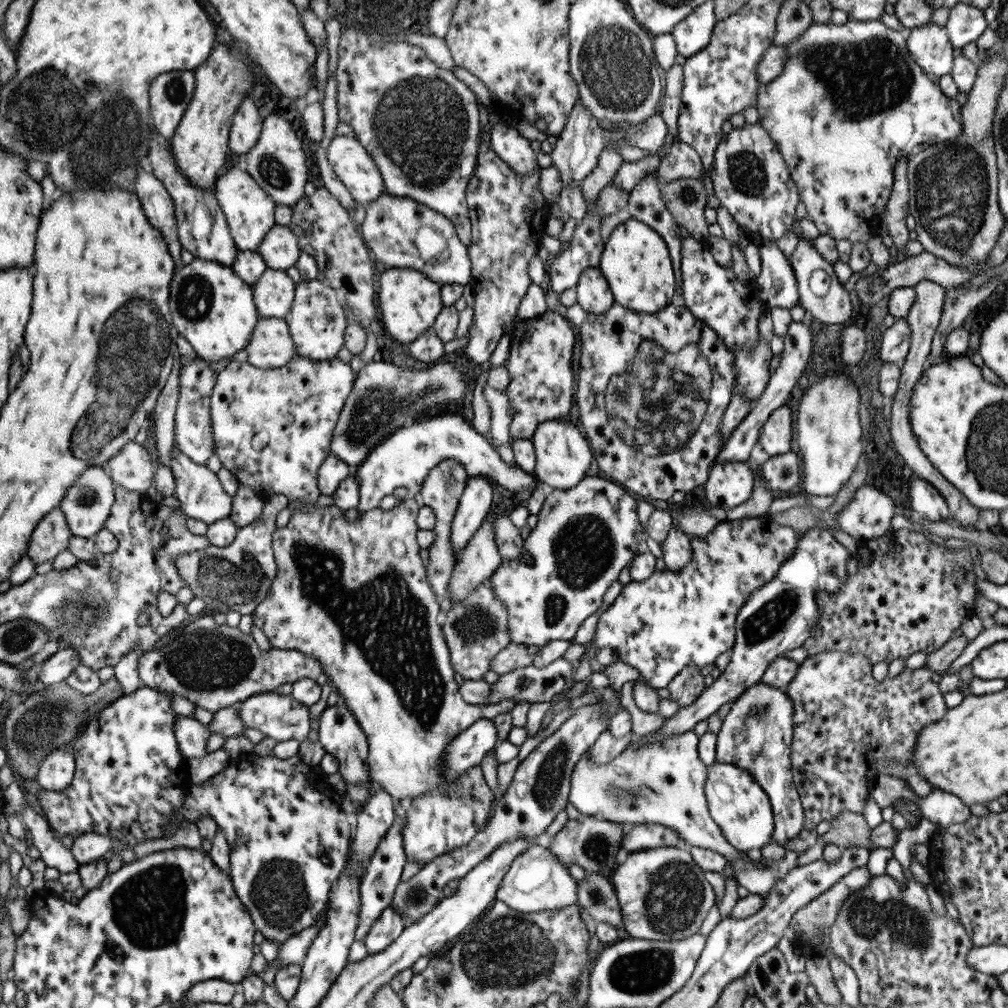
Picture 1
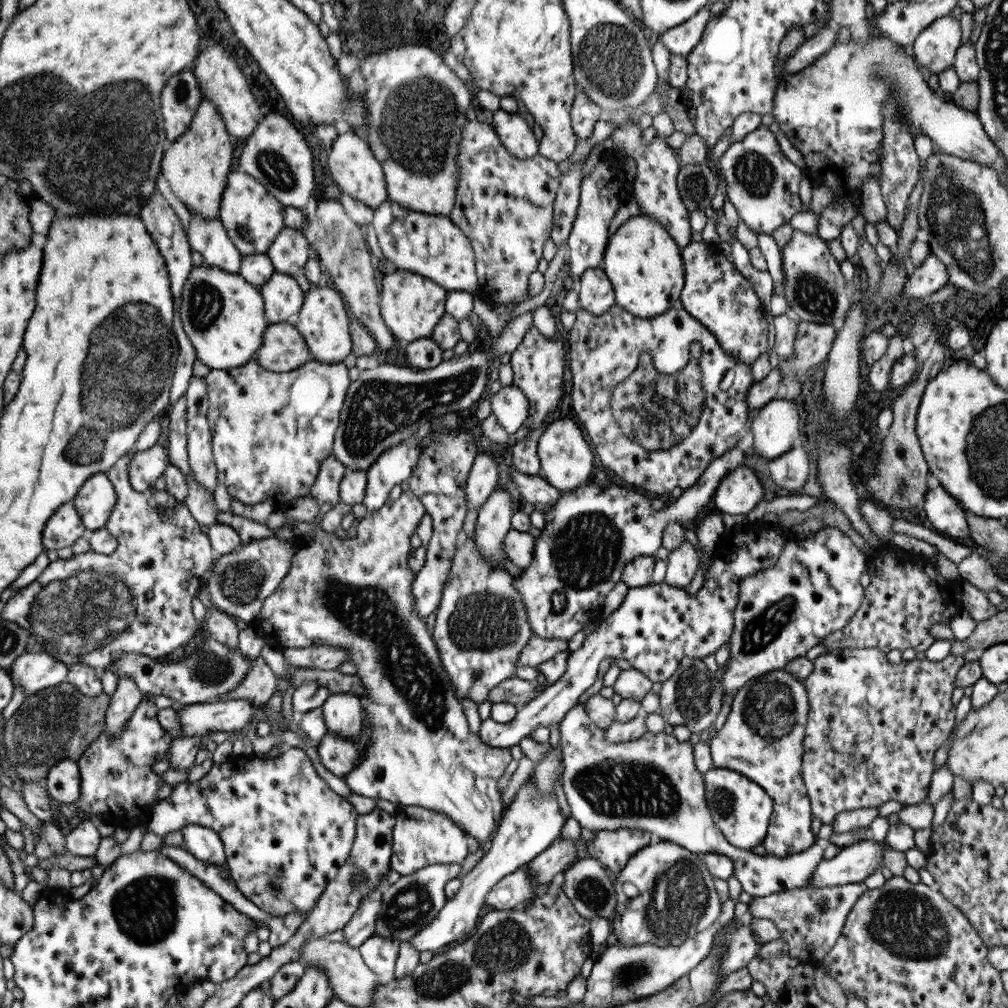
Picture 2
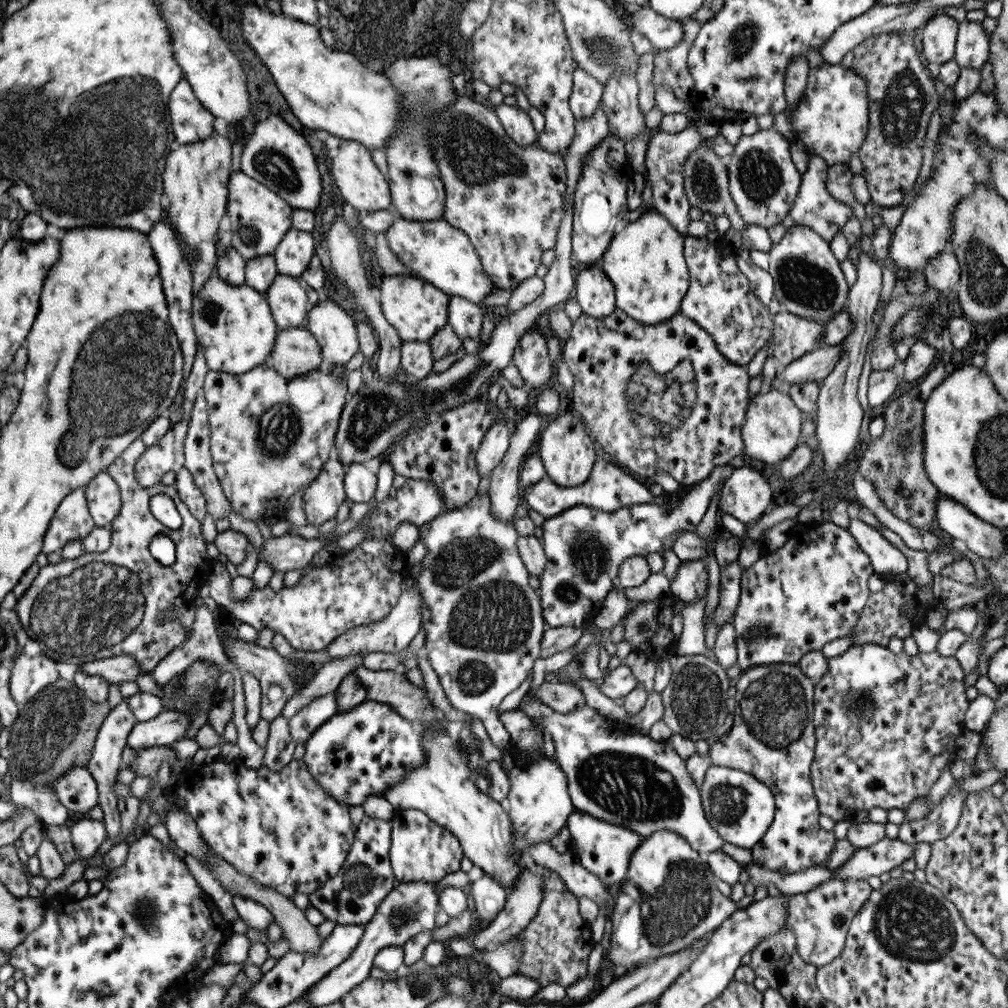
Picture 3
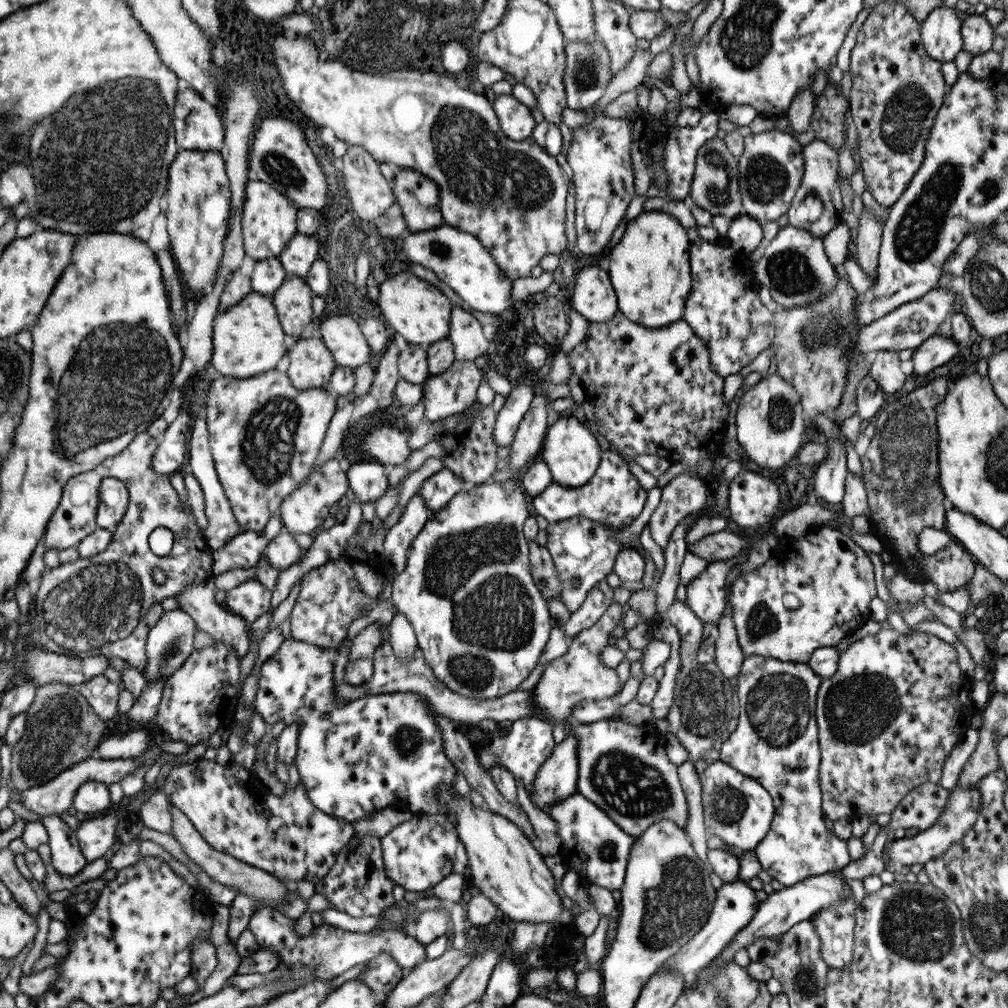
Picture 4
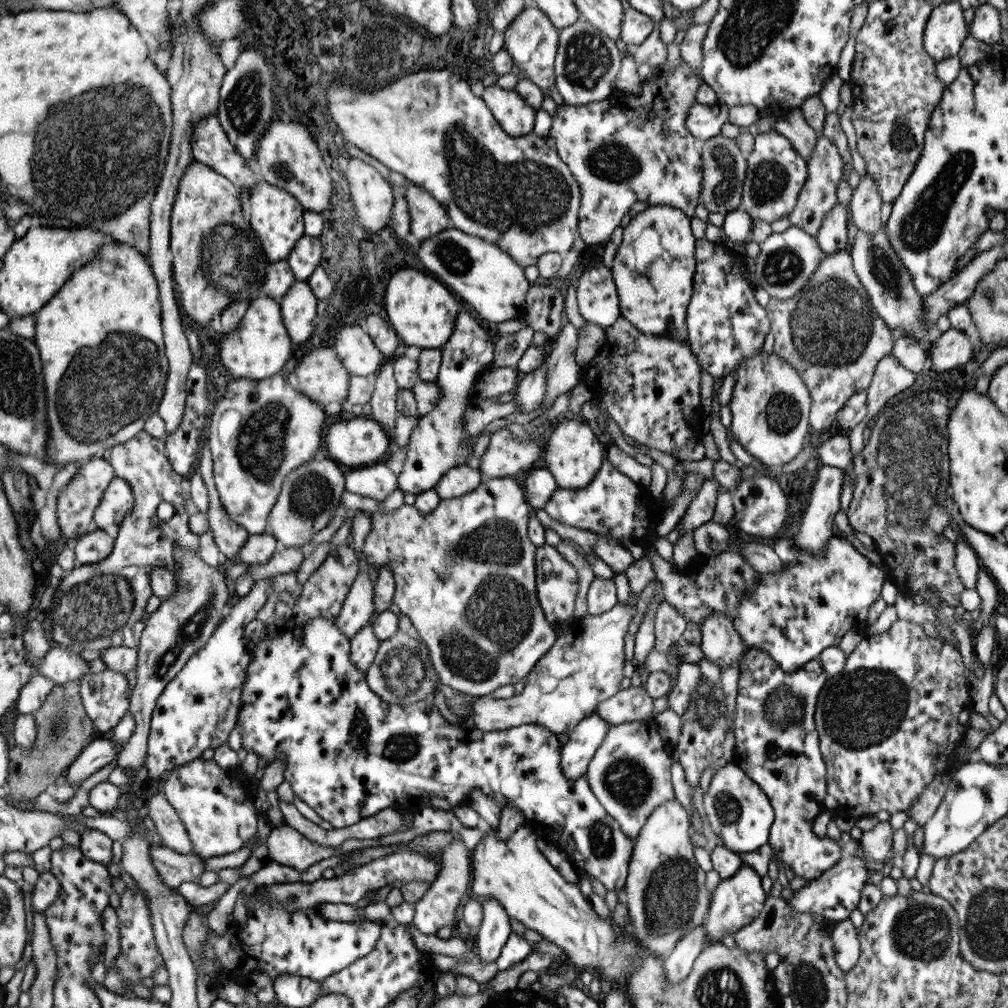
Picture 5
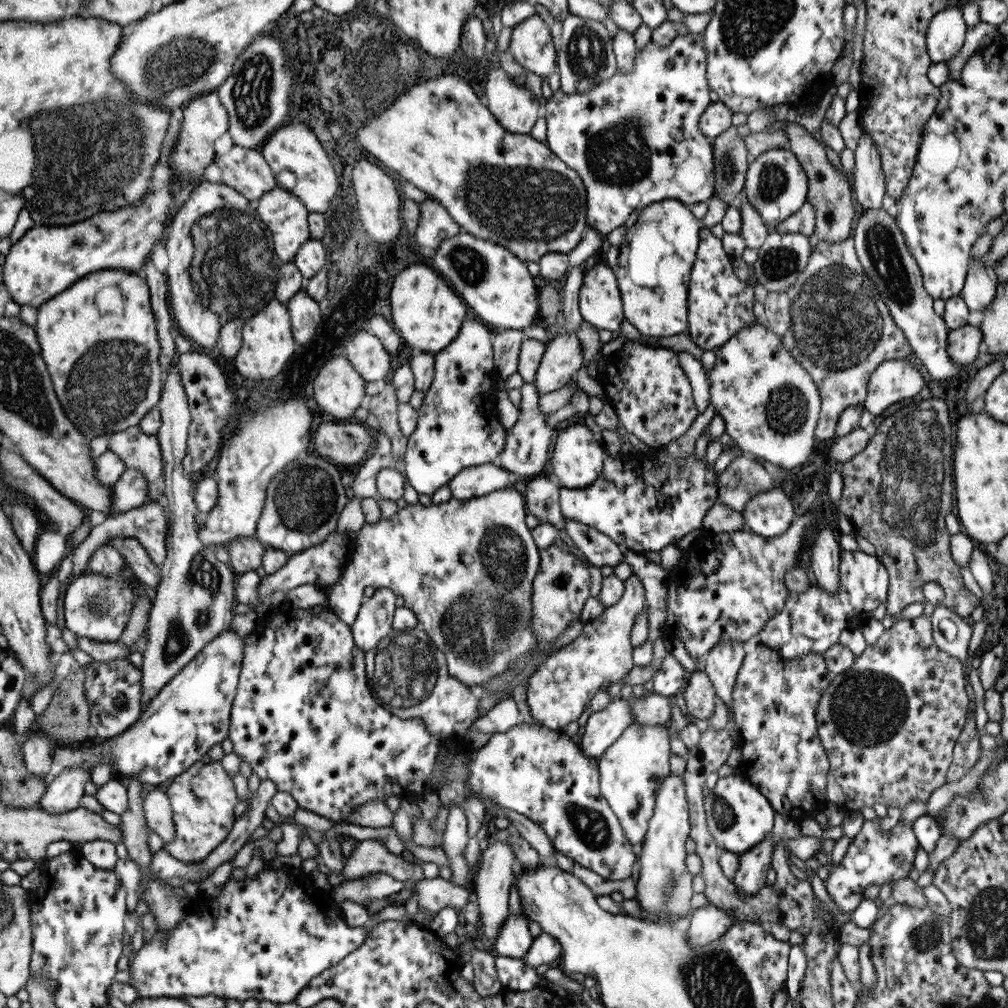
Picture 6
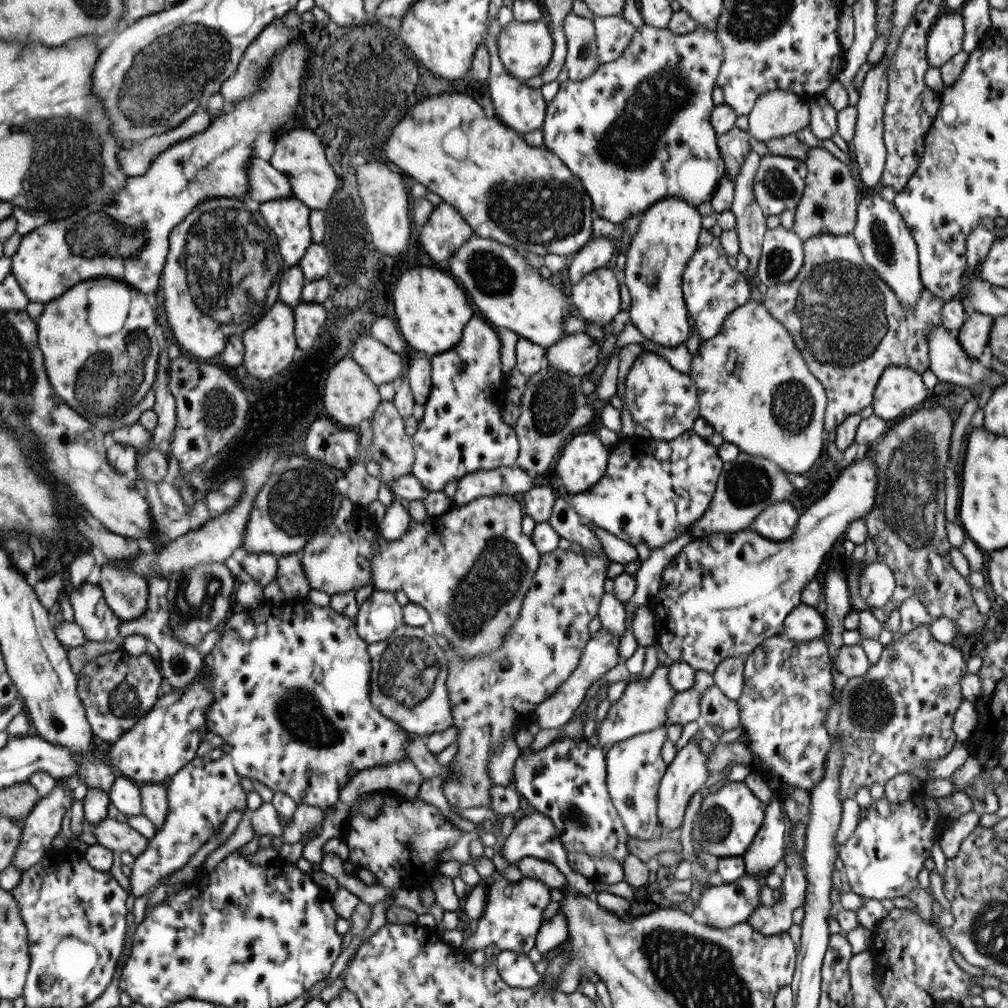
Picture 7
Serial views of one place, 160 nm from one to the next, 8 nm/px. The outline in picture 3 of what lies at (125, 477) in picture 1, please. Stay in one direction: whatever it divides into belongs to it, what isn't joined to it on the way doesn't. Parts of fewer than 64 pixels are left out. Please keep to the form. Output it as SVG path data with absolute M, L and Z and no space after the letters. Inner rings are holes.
M167 431L155 444L146 447L142 455L136 460L133 465L134 476L136 477L137 484L143 488L153 486L160 482L161 476L165 472L169 472L173 466L173 433Z

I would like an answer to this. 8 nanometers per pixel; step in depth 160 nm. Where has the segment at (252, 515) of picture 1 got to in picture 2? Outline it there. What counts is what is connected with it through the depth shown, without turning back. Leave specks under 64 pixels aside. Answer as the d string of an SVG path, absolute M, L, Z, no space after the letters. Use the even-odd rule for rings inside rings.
M410 489L401 492L395 501L387 499L377 510L371 511L369 514L369 538L363 536L356 536L354 533L343 535L341 533L328 533L321 527L317 526L311 530L311 536L292 538L283 541L293 543L293 552L290 556L289 570L281 579L279 586L275 592L266 597L261 604L259 615L254 620L254 623L261 628L264 635L269 635L274 641L277 641L283 648L301 649L315 646L337 646L343 651L349 653L349 662L355 665L355 675L360 678L364 692L362 696L367 699L367 706L362 708L362 715L365 725L369 725L369 742L367 748L364 750L363 760L352 768L343 779L343 782L349 787L350 792L359 794L359 796L367 796L367 798L379 798L379 800L388 800L394 802L401 807L423 807L435 812L440 812L442 815L450 818L458 827L465 831L467 836L473 837L478 842L486 841L489 838L489 833L492 836L500 823L501 817L501 801L499 799L500 793L496 789L497 780L501 778L503 770L509 761L512 759L508 748L495 748L481 743L475 734L469 732L468 724L466 722L465 714L461 709L461 703L457 698L454 688L451 686L448 676L441 668L441 660L437 654L436 644L431 638L431 632L425 628L423 619L419 618L413 612L413 596L411 596L411 586L415 573L407 566L407 556L413 549L409 544L409 539L414 535L419 519L426 513L424 506L419 502L419 499L413 494Z

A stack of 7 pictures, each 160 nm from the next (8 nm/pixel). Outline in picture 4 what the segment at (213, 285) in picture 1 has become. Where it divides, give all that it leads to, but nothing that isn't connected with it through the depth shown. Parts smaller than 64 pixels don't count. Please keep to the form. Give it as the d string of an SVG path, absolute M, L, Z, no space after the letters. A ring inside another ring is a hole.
M248 292L236 305L216 312L211 327L212 353L209 364L219 374L236 379L260 375L275 368L286 353L280 322L269 296Z

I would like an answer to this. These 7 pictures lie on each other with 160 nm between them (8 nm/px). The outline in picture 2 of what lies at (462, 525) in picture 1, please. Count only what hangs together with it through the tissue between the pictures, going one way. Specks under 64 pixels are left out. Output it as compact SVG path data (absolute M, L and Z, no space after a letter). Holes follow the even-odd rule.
M477 452L463 484L464 499L468 510L479 508L497 484L497 466L489 453Z

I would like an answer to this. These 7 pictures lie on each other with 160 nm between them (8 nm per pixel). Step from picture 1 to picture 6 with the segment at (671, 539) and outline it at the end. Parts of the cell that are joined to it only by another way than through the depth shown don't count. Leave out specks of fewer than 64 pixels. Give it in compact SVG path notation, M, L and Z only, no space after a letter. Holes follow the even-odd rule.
M719 640L703 659L704 674L711 681L714 694L724 703L727 712L732 708L732 688L744 656L741 643Z

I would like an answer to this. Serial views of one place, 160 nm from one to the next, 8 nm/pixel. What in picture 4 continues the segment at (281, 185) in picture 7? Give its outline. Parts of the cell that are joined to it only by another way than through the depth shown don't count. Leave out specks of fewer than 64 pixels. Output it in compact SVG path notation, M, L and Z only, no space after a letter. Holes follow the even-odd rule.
M191 88L176 94L173 127L179 150L224 155L224 128L217 111Z

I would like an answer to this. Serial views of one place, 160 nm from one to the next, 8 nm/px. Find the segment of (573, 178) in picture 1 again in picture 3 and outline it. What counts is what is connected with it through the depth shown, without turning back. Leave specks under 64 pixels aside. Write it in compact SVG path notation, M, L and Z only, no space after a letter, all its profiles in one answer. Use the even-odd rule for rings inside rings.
M576 68L572 74L572 89L568 98L568 105L573 119L585 119L595 113L597 106L600 104L603 85L599 80L589 73Z

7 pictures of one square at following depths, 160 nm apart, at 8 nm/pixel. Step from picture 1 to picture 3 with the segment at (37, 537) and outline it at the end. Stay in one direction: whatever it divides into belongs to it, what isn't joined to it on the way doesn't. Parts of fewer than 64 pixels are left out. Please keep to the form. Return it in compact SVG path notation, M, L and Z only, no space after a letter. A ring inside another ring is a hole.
M84 487L76 488L58 508L44 538L44 552L63 551L71 541L87 536L95 526L88 513Z

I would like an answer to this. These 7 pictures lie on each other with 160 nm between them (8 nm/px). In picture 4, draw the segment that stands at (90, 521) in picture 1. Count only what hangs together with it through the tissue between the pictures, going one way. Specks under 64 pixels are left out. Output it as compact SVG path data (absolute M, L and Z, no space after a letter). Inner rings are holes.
M103 477L98 490L95 522L99 529L113 532L121 520L128 503L128 492L125 485L117 479Z

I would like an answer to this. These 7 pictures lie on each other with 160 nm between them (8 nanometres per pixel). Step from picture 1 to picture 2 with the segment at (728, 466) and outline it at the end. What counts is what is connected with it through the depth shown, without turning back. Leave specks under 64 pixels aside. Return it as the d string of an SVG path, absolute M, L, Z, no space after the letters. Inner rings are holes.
M735 467L724 476L712 494L713 506L719 512L744 516L762 499L763 488L755 472L746 467Z

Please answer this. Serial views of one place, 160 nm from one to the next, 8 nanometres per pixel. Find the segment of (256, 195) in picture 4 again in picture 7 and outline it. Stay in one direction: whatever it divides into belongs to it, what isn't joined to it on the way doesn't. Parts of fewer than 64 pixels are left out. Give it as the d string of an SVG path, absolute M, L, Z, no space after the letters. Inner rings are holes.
M291 197L276 198L260 203L257 216L265 221L276 240L277 255L282 259L284 268L296 265L312 243L308 227L309 209L300 200Z

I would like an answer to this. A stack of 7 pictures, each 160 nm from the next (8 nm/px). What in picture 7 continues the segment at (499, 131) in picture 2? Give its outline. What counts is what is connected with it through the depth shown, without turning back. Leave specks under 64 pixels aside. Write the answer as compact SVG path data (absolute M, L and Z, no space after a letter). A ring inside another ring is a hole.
M496 16L489 22L485 30L484 43L489 53L489 68L486 84L488 85L487 96L495 109L495 118L505 127L517 132L517 134L527 134L528 132L540 130L546 114L546 102L541 97L541 91L538 88L527 87L524 82L511 76L502 65L498 57L498 48L496 40L500 27Z

